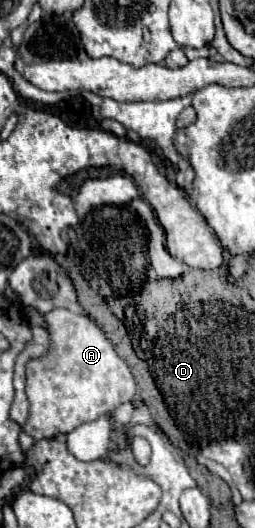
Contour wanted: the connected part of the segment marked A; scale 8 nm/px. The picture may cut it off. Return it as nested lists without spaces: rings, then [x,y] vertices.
[[[65,308],[43,314],[43,320],[51,342],[49,352],[27,362],[27,396],[31,408],[23,430],[31,438],[43,440],[53,438],[57,432],[67,434],[73,422],[111,416],[117,406],[137,398],[133,374],[93,320]]]

